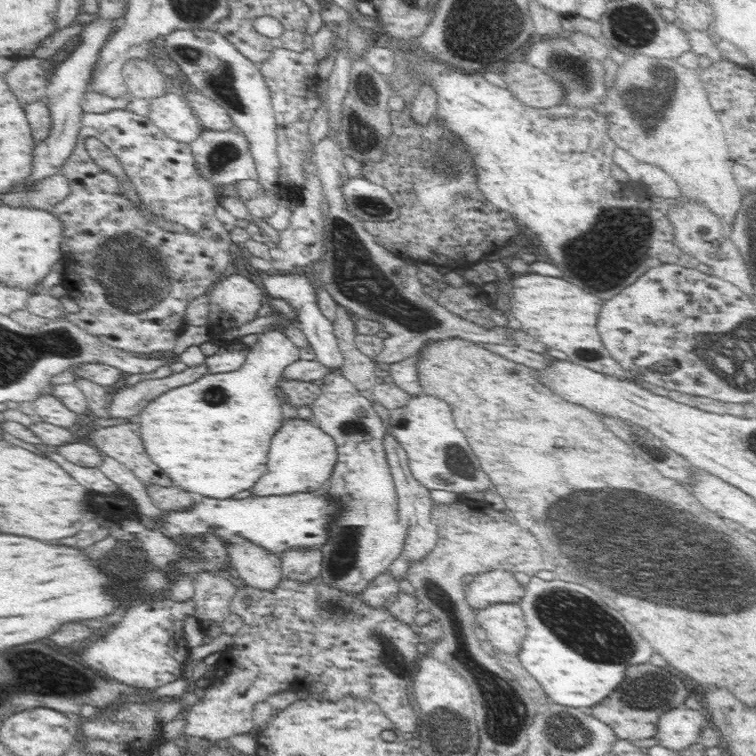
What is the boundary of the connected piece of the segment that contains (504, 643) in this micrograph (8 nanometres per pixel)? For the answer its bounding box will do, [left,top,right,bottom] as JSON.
[475,604,526,654]

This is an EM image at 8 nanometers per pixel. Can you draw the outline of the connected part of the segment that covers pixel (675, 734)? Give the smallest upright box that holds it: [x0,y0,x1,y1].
[656,708,704,751]

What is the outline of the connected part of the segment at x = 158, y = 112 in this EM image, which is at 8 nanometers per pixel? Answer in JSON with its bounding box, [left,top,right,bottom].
[148,92,203,144]

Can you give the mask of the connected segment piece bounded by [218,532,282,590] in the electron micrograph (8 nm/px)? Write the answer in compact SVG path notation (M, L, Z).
M218 532L228 542L228 552L238 576L252 588L272 590L282 580L280 560L274 554L250 544L242 536L232 532Z

